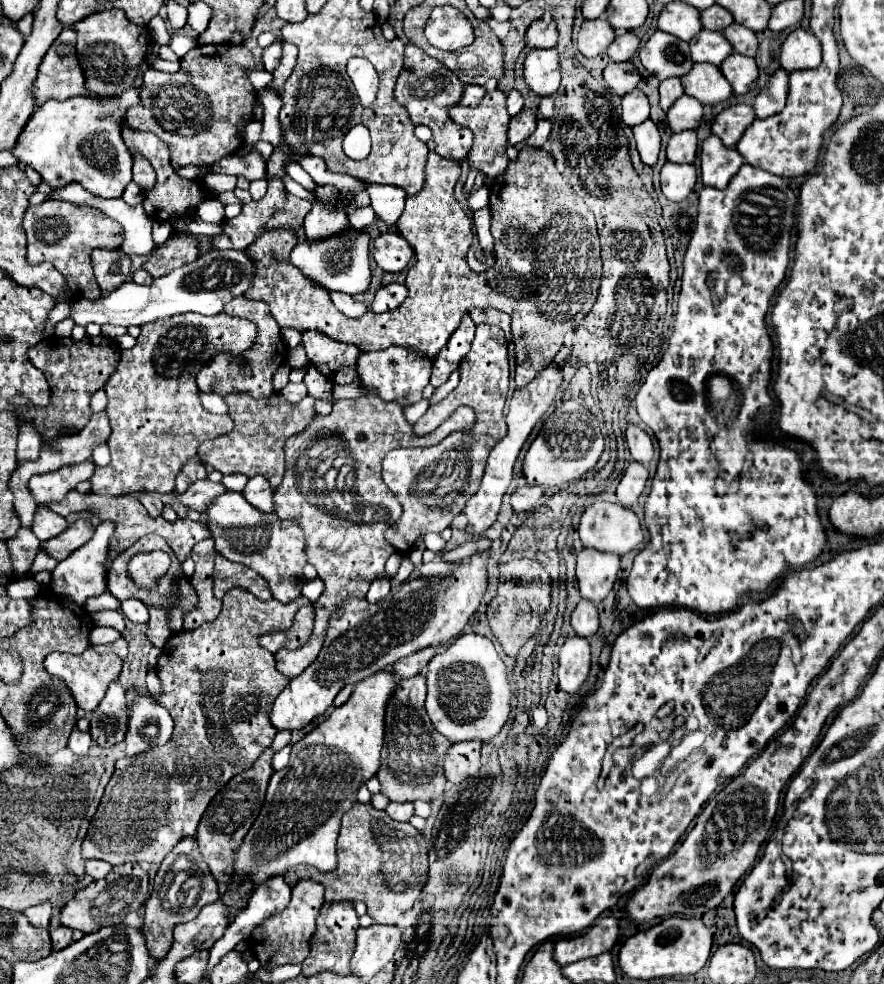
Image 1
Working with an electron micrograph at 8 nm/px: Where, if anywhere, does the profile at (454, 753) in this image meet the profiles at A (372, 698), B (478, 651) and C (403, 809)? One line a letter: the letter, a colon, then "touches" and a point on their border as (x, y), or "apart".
A: apart
B: touches (466, 740)
C: apart

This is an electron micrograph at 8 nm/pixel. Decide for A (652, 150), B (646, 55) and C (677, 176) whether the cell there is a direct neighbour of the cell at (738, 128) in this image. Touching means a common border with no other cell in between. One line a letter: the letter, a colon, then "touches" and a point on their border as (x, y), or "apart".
A: apart
B: apart
C: apart

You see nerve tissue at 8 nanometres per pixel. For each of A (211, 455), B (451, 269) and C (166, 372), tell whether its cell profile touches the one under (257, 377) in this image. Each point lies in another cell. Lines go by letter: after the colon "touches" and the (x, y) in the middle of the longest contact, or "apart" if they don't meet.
A: touches (250, 394)
B: touches (269, 308)
C: touches (226, 352)

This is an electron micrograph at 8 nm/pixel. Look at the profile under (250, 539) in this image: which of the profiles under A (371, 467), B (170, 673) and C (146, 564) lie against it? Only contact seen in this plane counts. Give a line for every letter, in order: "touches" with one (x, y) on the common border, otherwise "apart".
A: touches (301, 527)
B: touches (282, 602)
C: apart

